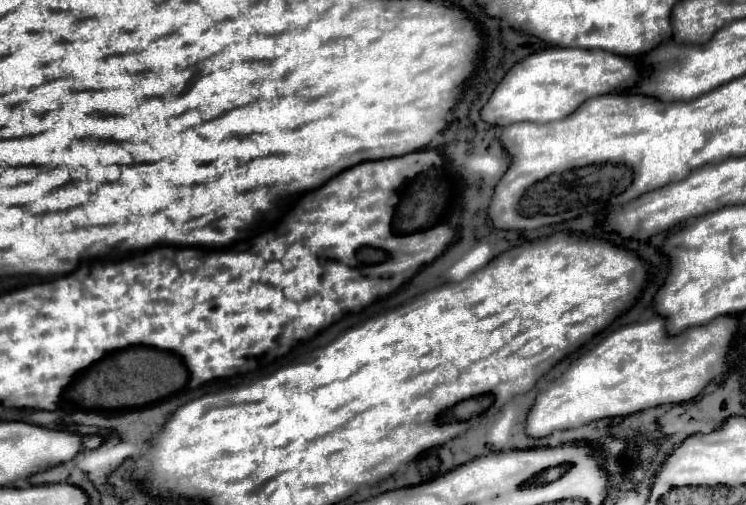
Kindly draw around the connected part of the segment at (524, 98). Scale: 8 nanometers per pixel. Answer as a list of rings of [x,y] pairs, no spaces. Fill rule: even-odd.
[[[546,48],[532,52],[502,76],[488,102],[482,106],[480,116],[492,126],[510,126],[516,122],[552,122],[566,118],[566,114],[570,114],[570,110],[574,110],[574,106],[586,98],[632,86],[634,78],[638,78],[634,58],[614,58],[614,54],[598,54],[598,50]]]

